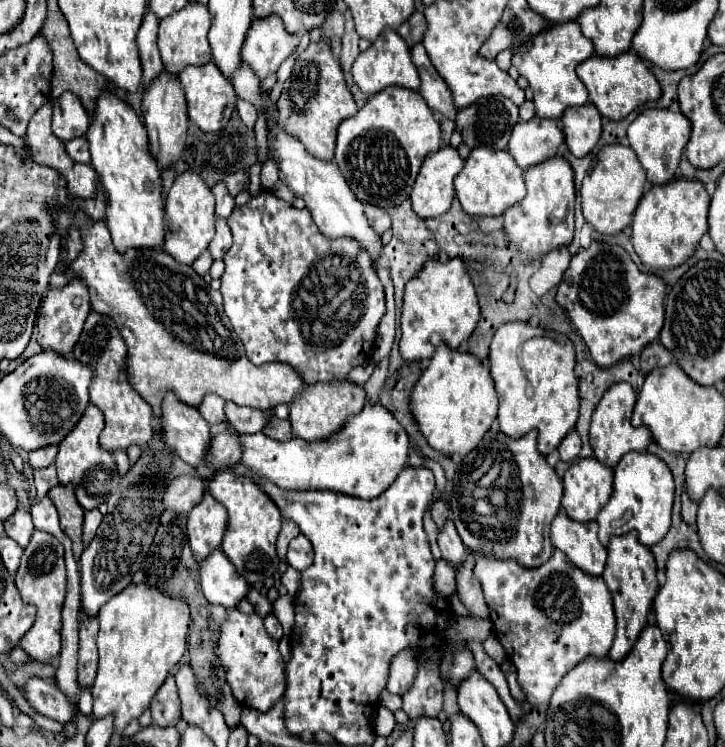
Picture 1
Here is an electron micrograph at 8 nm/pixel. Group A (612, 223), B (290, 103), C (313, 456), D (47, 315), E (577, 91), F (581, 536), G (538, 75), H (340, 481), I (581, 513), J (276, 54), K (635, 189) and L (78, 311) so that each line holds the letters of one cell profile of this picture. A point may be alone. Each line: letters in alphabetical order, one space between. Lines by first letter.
A K
B
C H
D L
E G
F
I
J

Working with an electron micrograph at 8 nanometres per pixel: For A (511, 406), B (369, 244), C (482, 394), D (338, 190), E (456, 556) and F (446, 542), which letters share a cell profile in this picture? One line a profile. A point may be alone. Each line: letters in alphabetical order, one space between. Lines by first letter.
A
B D
C
E F

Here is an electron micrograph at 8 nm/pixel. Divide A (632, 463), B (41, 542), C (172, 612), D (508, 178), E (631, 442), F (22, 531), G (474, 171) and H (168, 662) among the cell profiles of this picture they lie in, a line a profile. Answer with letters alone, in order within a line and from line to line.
A
B
C H
D G
E
F

